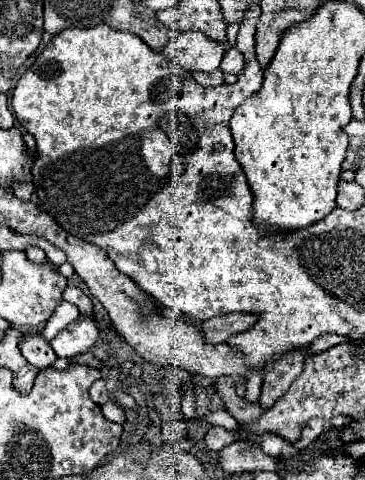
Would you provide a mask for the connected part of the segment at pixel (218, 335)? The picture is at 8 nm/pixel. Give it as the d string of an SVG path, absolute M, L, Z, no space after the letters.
M224 314L210 318L202 324L202 336L208 344L216 346L220 342L226 342L230 334L236 334L244 328L250 328L256 322L256 316L252 314Z

